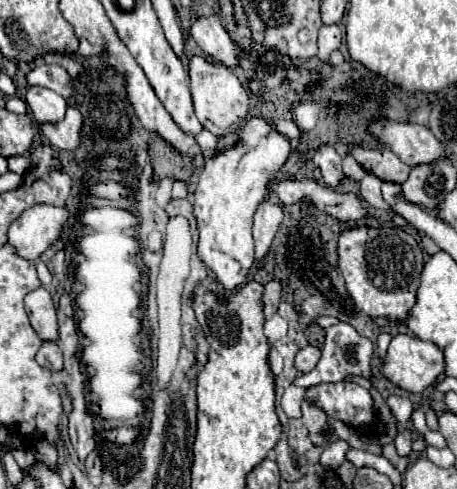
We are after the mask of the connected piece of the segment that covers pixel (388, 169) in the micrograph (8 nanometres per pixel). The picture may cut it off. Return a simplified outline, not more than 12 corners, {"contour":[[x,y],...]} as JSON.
{"contour":[[349,145],[349,155],[389,183],[407,181],[411,167],[393,151]]}

